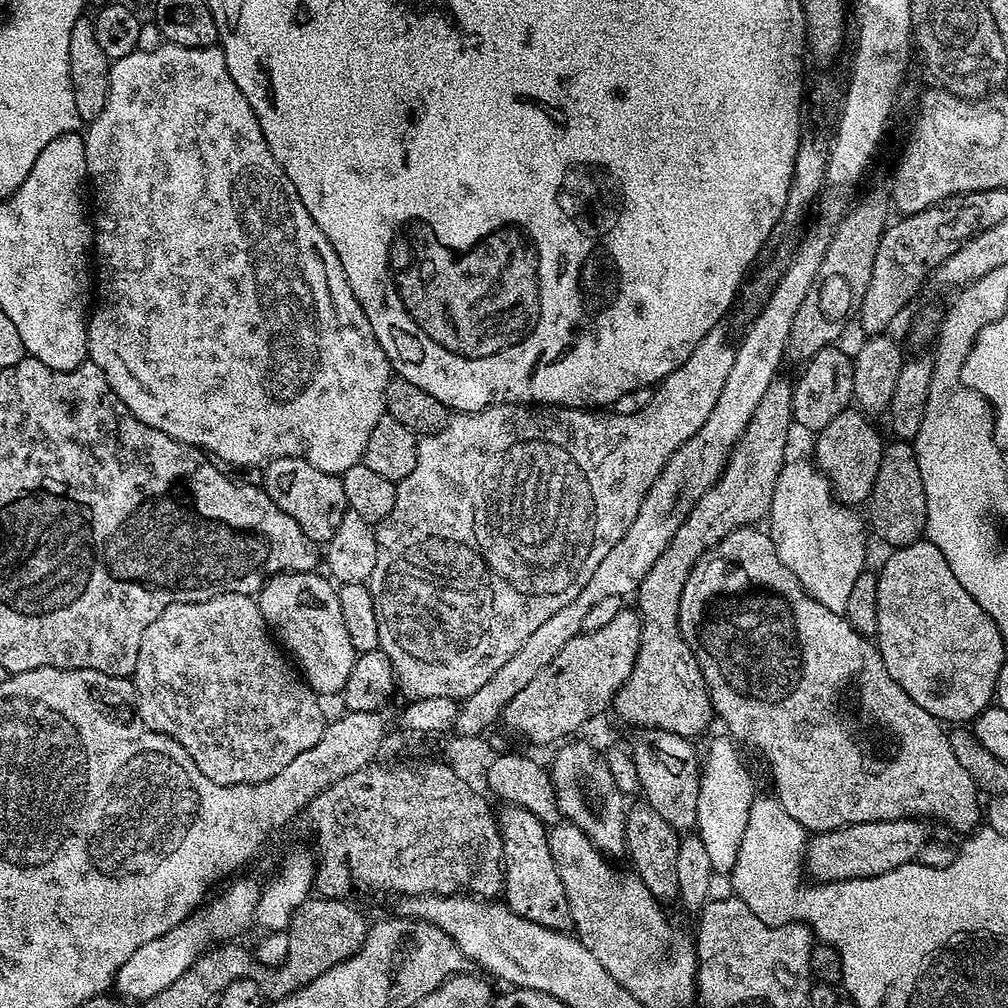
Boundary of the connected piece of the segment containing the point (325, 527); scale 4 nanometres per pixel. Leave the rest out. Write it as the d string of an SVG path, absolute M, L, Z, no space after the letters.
M293 456L269 460L262 469L264 493L275 502L278 510L290 514L290 518L294 518L294 522L298 522L298 526L304 531L306 538L313 544L327 545L328 540L334 538L334 530L338 530L338 522L342 522L344 513L349 511L343 479L335 472L323 472L318 470L318 466L310 466L310 462Z

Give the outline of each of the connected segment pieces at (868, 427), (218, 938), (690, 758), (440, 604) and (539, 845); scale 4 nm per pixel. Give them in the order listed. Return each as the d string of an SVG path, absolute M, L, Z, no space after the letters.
M850 406L838 414L820 432L815 433L816 456L814 463L821 472L827 474L841 504L863 505L874 490L874 478L878 478L878 466L882 466L885 437L880 437L878 429L872 425L873 417L867 412Z
M236 880L221 896L213 895L207 902L201 903L181 924L174 926L174 930L166 930L162 938L154 938L154 942L146 942L146 946L134 950L134 954L130 954L130 958L126 958L118 970L114 981L115 991L120 991L117 993L129 1002L162 994L166 986L178 982L178 978L182 978L182 974L186 974L193 962L209 948L240 938L248 927L253 927L260 889L261 885L252 880Z
M645 728L639 735L640 737L630 744L630 751L634 766L638 770L643 799L650 806L654 806L654 810L658 810L658 814L662 814L662 818L666 818L666 822L670 822L670 826L676 829L677 833L684 834L695 829L702 813L698 808L702 760L700 756L696 757L696 748L692 745L695 743L689 737L661 728Z
M720 326L712 328L710 334L706 334L706 338L702 338L702 342L698 342L694 354L690 354L690 358L686 358L686 362L682 362L682 366L678 366L678 370L674 370L665 380L660 381L652 393L650 406L646 406L646 410L638 410L638 414L619 416L614 410L585 410L530 404L492 404L490 407L477 412L462 412L453 415L442 430L429 436L419 437L418 462L414 462L414 470L410 470L410 474L406 474L406 478L402 478L396 484L394 510L390 510L390 514L386 514L386 518L375 525L378 562L374 562L374 574L370 574L370 578L366 581L370 594L374 598L374 618L378 618L379 651L384 652L386 658L390 658L392 675L399 691L401 688L412 700L450 698L459 702L463 701L470 694L474 694L474 690L482 690L482 686L486 686L486 682L490 682L490 678L494 678L494 674L498 674L498 670L502 670L502 666L506 666L506 662L510 662L510 658L514 658L514 653L522 647L522 642L526 642L526 638L530 638L530 634L534 634L534 630L538 630L538 626L542 626L542 622L546 622L546 618L551 618L557 610L562 610L562 606L574 602L574 598L578 598L578 594L582 594L582 586L586 586L590 582L590 577L594 575L596 567L602 563L602 558L606 558L606 554L610 554L610 549L618 543L618 538L622 538L622 534L626 534L626 530L630 530L630 522L634 522L634 518L638 518L638 510L642 506L644 496L650 490L650 486L654 486L654 482L662 474L666 462L670 462L672 455L700 429L706 422L706 418L710 418L710 410L714 410L714 402L718 402L718 394L722 394L722 386L726 386L726 378L730 378L730 370L734 366L734 358L736 357L733 341L728 341L728 336L722 329L723 327Z
M515 806L501 807L498 812L502 854L504 855L503 903L509 910L536 922L538 926L553 928L563 932L572 928L570 902L566 902L566 890L562 890L562 878L550 858L548 846L548 828L530 810Z

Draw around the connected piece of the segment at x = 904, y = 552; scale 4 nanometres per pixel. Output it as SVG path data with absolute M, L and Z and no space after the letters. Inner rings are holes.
M922 538L910 546L893 548L887 554L889 556L885 558L884 565L878 568L878 630L874 643L882 654L882 662L886 662L886 670L890 670L890 678L894 678L894 682L898 682L898 686L902 686L902 690L906 690L906 694L910 694L910 698L914 698L914 702L918 702L918 706L922 706L922 710L929 712L934 719L941 722L949 722L948 720L956 720L952 722L975 721L976 717L993 703L998 682L998 670L1002 670L1002 666L1006 663L1006 656L1004 656L1006 646L1002 642L1002 634L998 630L994 618L990 618L990 614L986 614L986 610L982 610L982 606L978 606L978 602L974 602L974 598L970 598L970 594L966 594L962 582L958 582L958 578L954 578L954 574L950 570L950 562L946 562L942 550L938 550L938 546L934 546L927 538Z

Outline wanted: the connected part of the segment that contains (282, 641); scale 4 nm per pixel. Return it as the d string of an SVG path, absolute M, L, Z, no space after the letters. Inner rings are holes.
M314 571L280 572L271 576L259 590L258 603L276 643L291 657L308 685L327 698L331 692L339 693L343 689L358 653L350 642L350 634L346 634L340 593L327 575L320 575Z

